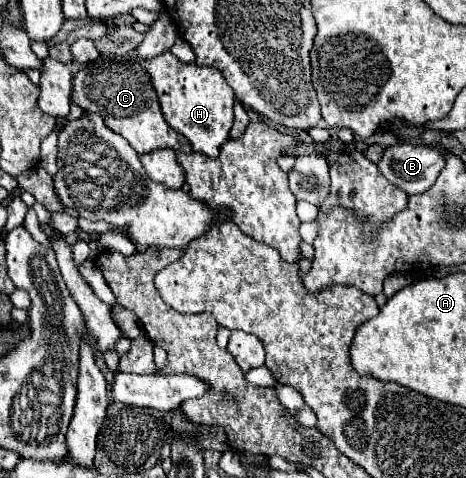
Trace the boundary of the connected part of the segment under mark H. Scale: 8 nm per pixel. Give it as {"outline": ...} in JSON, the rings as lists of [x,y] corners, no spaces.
{"outline":[[[163,52],[151,60],[143,60],[143,68],[151,76],[151,84],[159,96],[161,112],[169,126],[183,134],[193,150],[209,158],[217,158],[221,144],[229,140],[233,126],[233,90],[215,68],[201,68],[197,64],[179,62],[171,52]]]}

